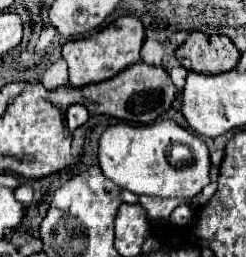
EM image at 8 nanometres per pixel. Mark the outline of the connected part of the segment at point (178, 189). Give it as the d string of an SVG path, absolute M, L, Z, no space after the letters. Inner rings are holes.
M161 119L149 125L134 125L119 122L109 126L99 138L99 166L103 174L113 180L119 188L131 190L137 196L153 196L153 198L193 198L209 184L209 150L207 144L193 132L179 126L175 120ZM167 158L175 158L175 166Z

